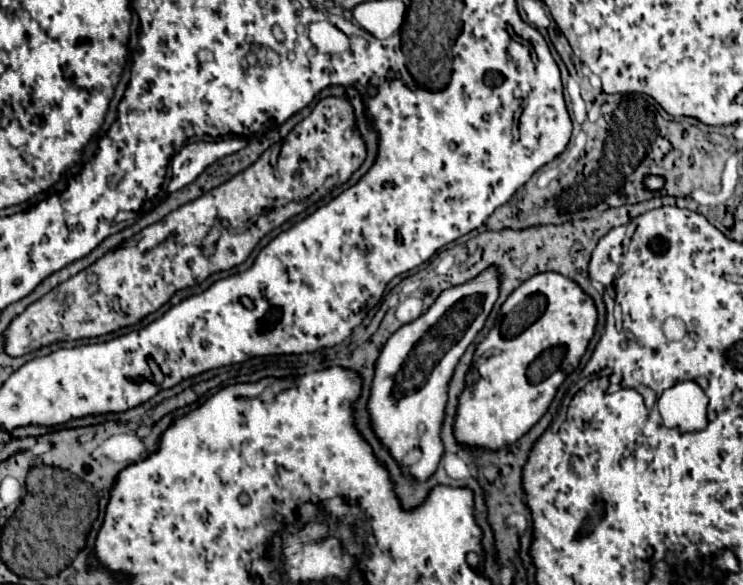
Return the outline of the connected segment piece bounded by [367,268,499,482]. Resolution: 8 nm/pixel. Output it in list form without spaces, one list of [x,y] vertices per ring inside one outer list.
[[[487,268],[475,280],[445,290],[427,312],[403,324],[381,348],[375,362],[367,412],[375,436],[405,476],[425,482],[437,470],[443,456],[439,430],[445,416],[449,380],[459,358],[483,328],[497,296],[497,272],[495,268]]]

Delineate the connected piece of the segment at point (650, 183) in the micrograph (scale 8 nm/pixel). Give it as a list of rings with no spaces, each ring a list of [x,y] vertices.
[[[645,174],[643,176],[643,188],[649,190],[649,192],[659,192],[665,184],[665,178],[663,176],[655,176],[655,174]]]

